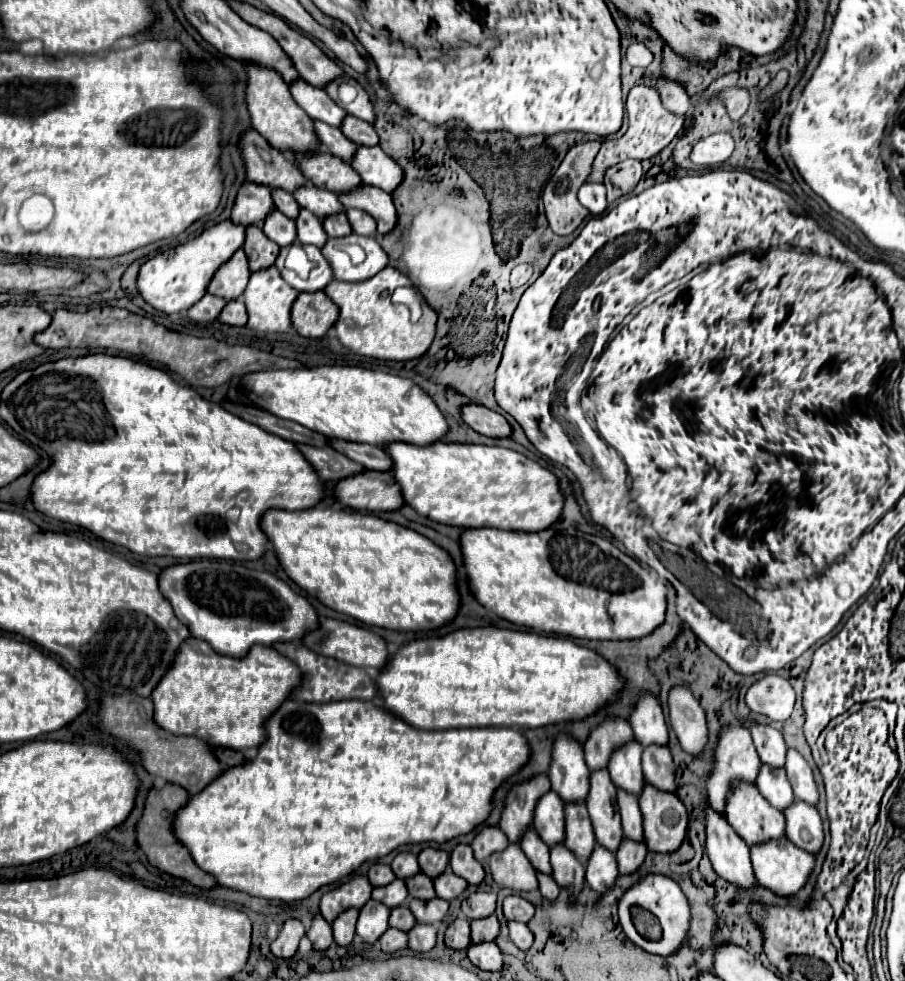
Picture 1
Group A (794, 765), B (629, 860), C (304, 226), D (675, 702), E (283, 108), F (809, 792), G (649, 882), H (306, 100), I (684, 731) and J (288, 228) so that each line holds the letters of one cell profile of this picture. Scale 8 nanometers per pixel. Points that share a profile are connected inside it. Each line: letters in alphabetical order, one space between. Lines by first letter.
A F
B
C
D I
E
G
H
J

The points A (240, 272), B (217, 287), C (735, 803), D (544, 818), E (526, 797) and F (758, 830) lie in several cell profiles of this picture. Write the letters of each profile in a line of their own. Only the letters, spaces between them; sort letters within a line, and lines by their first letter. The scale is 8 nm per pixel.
A B
C F
D
E

